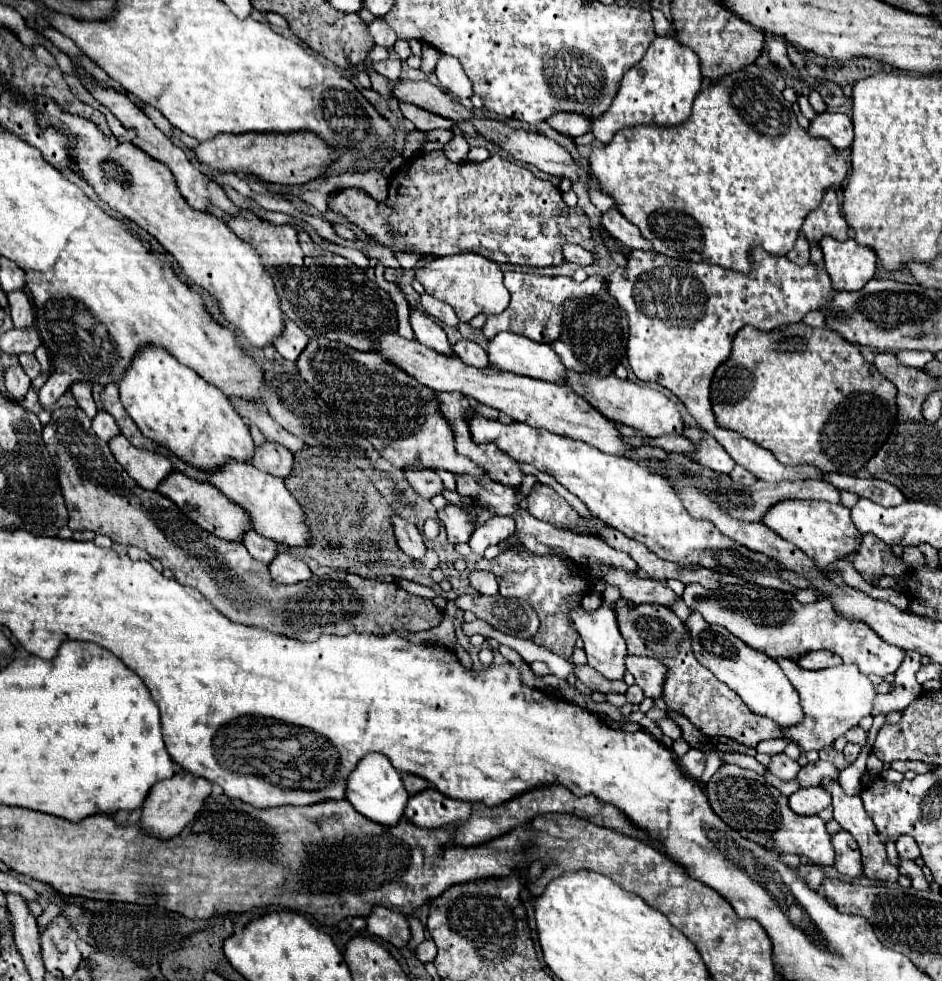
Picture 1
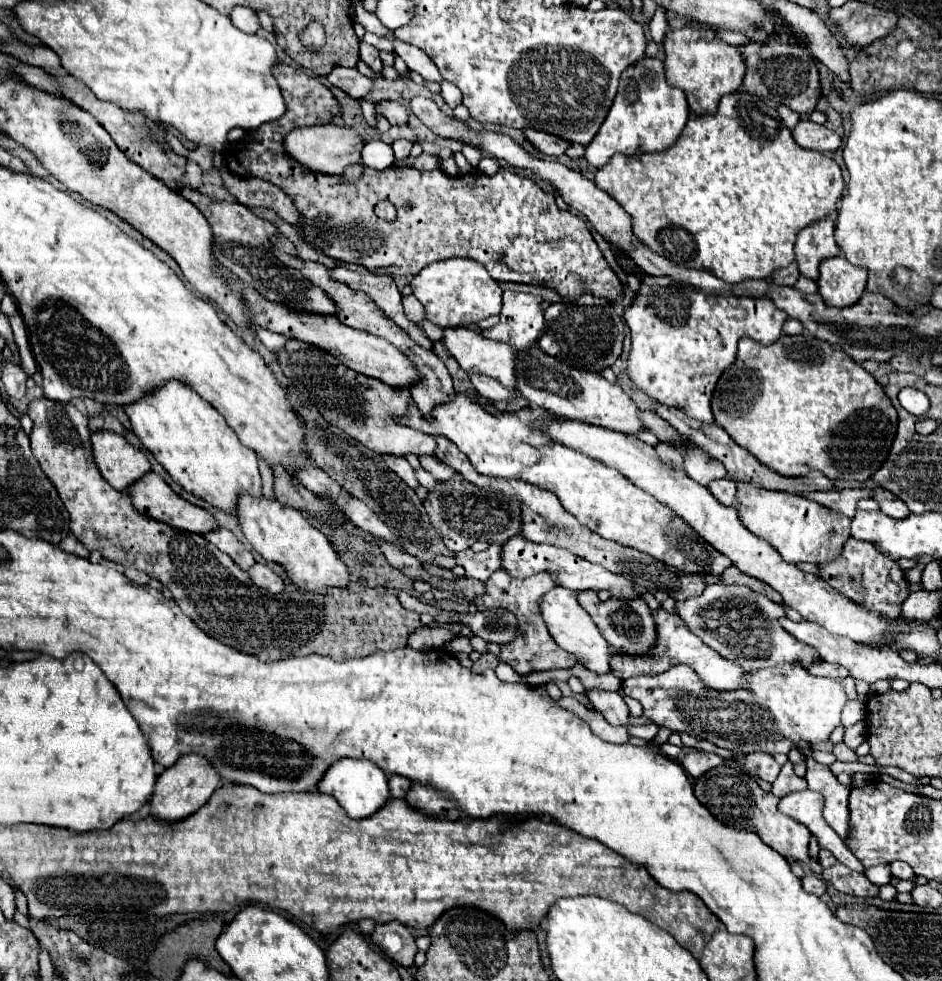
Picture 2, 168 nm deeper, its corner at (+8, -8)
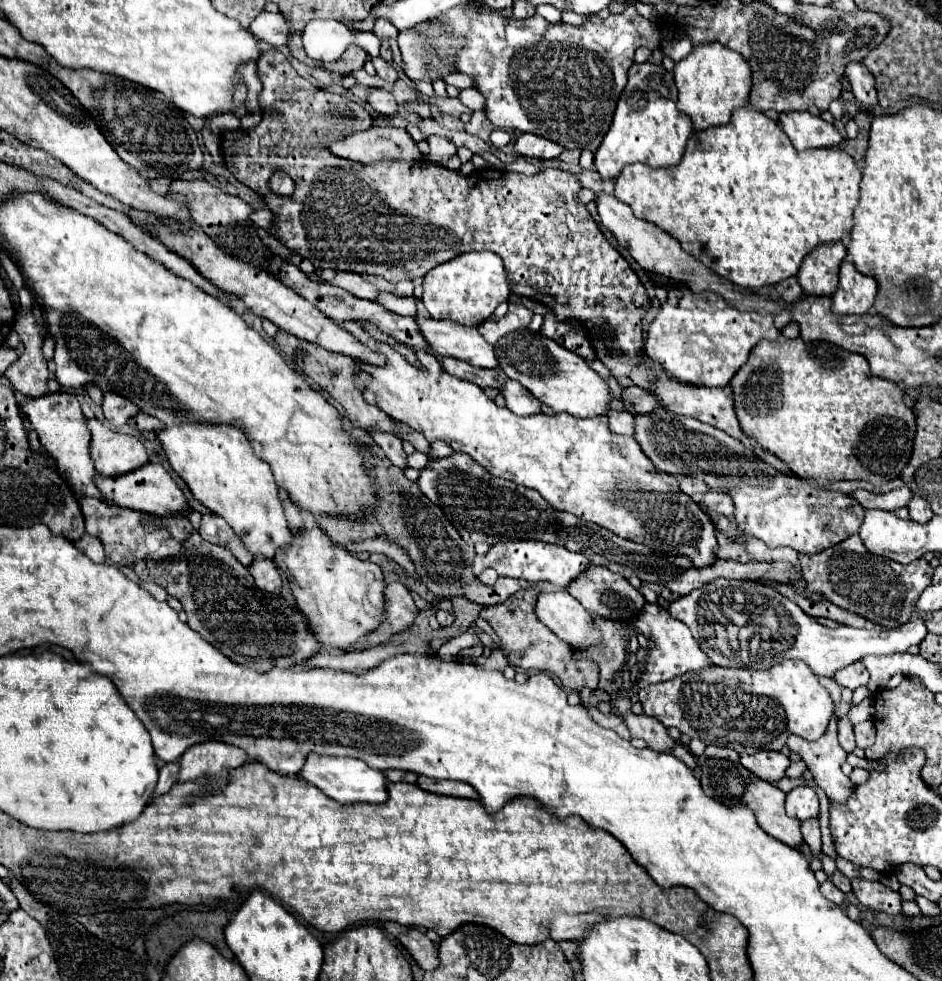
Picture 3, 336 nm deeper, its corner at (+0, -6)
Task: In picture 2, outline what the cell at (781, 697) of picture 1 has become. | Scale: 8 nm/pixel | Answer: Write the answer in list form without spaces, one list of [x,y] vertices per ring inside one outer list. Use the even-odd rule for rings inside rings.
[[[662,609],[652,611],[654,621],[656,621],[656,641],[654,641],[654,649],[648,655],[628,655],[628,653],[614,653],[612,661],[610,661],[610,673],[614,673],[620,681],[626,681],[630,677],[636,675],[658,675],[664,673],[666,669],[686,663],[690,665],[698,677],[706,683],[706,687],[716,689],[716,691],[734,691],[734,687],[740,687],[740,683],[744,681],[744,669],[740,669],[736,663],[728,661],[728,659],[720,659],[720,655],[716,655],[710,647],[706,647],[704,643],[700,643],[700,639],[696,639],[696,635],[692,635],[692,631],[688,631],[682,623],[682,619],[674,613],[664,613]]]

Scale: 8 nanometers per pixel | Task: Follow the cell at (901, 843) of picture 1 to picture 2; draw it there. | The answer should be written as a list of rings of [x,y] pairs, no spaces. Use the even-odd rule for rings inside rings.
[[[896,861],[896,863],[890,863],[890,867],[892,867],[892,875],[894,875],[896,879],[910,879],[910,881],[916,881],[916,875],[914,875],[912,867],[908,867],[906,863]]]

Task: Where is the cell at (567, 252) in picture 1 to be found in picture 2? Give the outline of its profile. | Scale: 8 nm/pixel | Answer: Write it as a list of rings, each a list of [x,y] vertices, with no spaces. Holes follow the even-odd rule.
[[[582,295],[576,303],[556,303],[544,311],[544,333],[540,335],[538,345],[548,351],[548,355],[568,363],[570,367],[600,373],[620,357],[622,341],[624,323],[616,315],[612,303],[594,295]]]

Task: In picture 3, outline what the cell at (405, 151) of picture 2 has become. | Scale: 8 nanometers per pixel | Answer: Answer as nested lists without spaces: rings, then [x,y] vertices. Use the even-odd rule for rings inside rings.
[[[433,135],[428,138],[428,144],[430,151],[428,155],[422,155],[424,161],[446,166],[450,157],[457,153],[456,146],[444,137]]]

